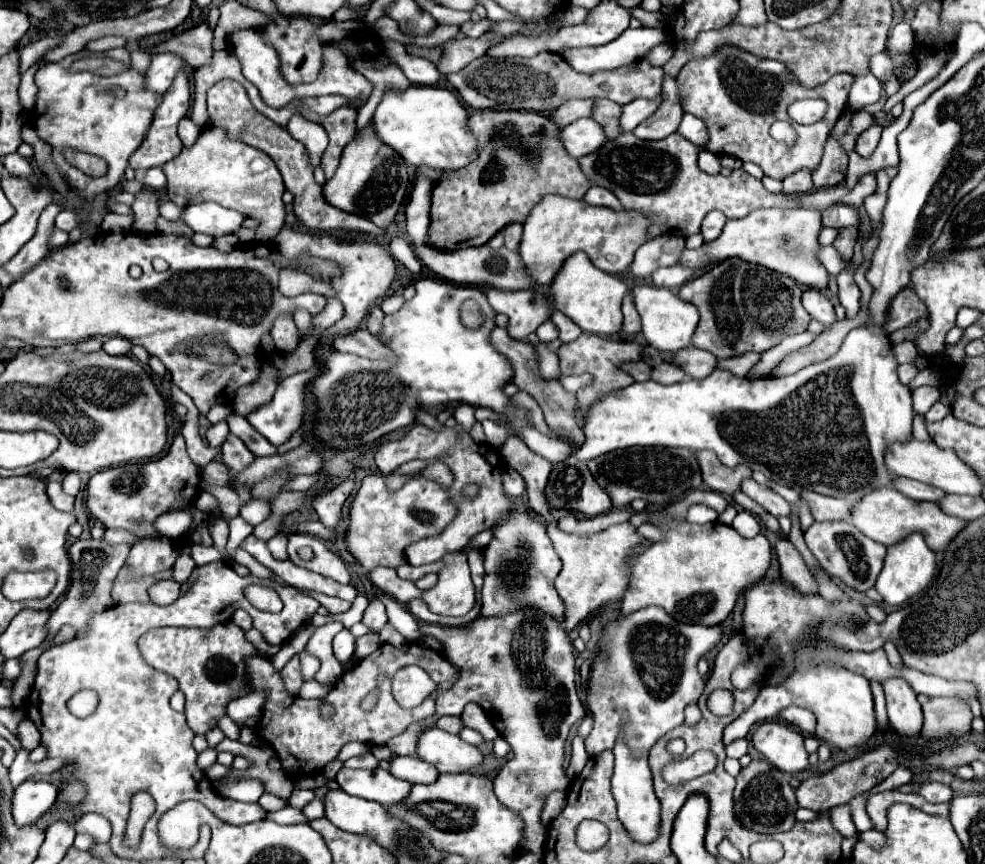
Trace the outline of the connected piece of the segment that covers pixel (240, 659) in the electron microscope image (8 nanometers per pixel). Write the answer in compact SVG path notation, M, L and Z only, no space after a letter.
M231 621L215 625L211 629L184 627L152 629L140 637L138 647L141 655L143 655L143 659L151 667L155 667L155 669L159 669L163 673L169 673L169 675L173 675L179 681L179 689L183 691L183 695L187 699L187 703L185 703L187 723L189 723L189 727L195 733L207 733L213 727L217 727L219 719L227 715L225 713L227 703L237 699L237 697L243 697L243 695L247 695L251 691L249 683L245 683L245 679L247 679L247 659L255 657L255 655L261 655L259 649L251 641L247 641L245 631L241 627L237 627L235 623L231 623Z

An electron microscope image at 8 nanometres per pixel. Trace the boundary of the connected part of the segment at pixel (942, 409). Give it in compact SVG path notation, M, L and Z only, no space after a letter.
M935 403L929 411L927 411L927 421L941 421L941 419L945 419L947 415L951 413L951 407L947 407L947 405L943 405L943 403Z

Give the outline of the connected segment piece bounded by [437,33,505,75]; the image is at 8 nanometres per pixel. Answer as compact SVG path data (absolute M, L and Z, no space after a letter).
M485 33L483 37L479 39L471 39L471 37L465 37L465 39L451 39L443 45L443 55L437 63L439 71L443 75L449 75L449 73L455 73L455 71L461 71L465 65L469 65L473 59L481 57L493 43L499 43L503 41L505 37L501 35L495 35L495 33Z

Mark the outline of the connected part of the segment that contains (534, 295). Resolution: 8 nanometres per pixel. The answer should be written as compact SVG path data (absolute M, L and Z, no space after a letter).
M487 287L487 297L497 313L509 317L507 331L513 339L525 339L553 313L549 297L541 291L503 291Z

